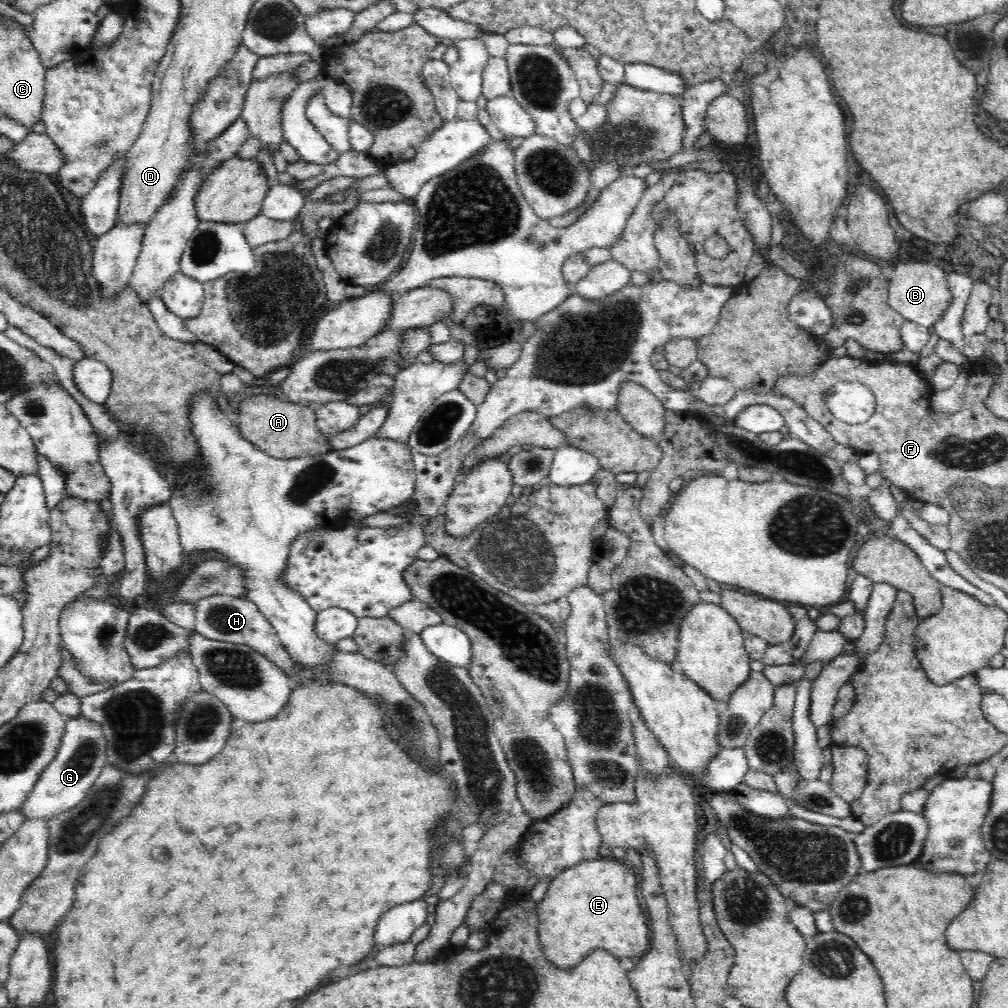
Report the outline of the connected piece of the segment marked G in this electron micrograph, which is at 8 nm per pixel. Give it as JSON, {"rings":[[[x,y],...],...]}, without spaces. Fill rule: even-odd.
{"rings":[[[66,718],[66,734],[58,757],[44,770],[19,812],[26,821],[48,822],[82,802],[106,765],[106,741],[102,731],[87,718]]]}

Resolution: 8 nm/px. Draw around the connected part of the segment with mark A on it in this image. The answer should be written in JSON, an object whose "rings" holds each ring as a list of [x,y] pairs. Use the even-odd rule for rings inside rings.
{"rings":[[[264,389],[239,404],[238,428],[246,440],[274,458],[302,458],[330,451],[329,438],[318,430],[316,418],[315,407],[282,400]]]}

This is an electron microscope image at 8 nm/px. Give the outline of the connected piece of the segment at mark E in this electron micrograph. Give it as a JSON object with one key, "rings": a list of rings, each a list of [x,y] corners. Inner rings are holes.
{"rings":[[[598,857],[568,867],[557,874],[550,883],[548,893],[538,902],[539,941],[550,962],[560,968],[572,968],[584,960],[594,948],[606,948],[620,957],[642,956],[649,950],[651,939],[649,917],[638,899],[638,872],[627,862],[614,858]]]}

